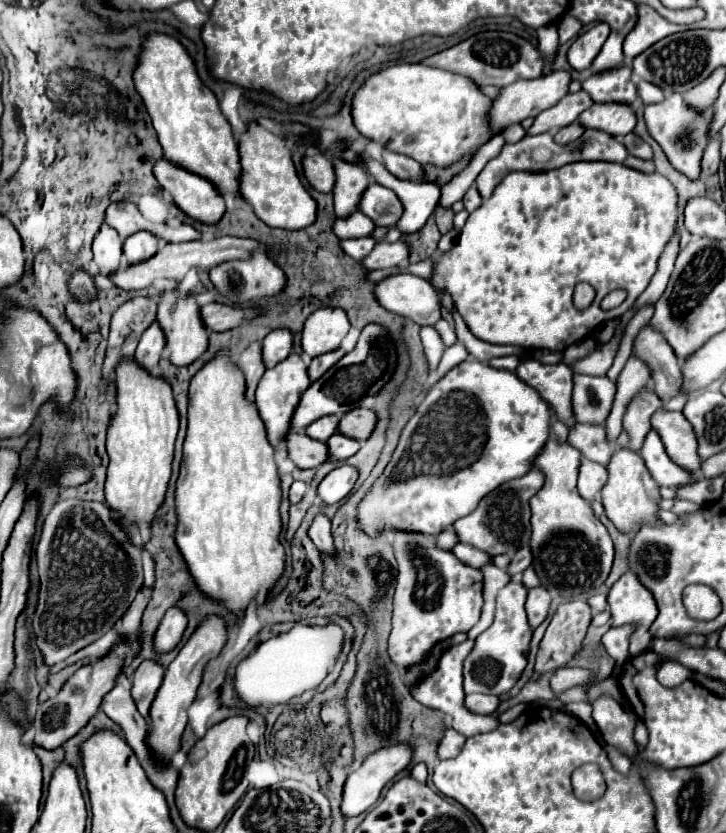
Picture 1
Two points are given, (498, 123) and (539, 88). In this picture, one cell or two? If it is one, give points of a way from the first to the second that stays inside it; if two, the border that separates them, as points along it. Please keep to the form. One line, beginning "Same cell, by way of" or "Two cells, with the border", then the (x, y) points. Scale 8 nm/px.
Same cell, by way of (519, 106)

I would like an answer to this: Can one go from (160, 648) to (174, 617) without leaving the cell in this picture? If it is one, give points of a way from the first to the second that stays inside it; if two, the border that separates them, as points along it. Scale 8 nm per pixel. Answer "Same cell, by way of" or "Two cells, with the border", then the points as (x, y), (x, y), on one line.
Same cell, by way of (175, 635)

